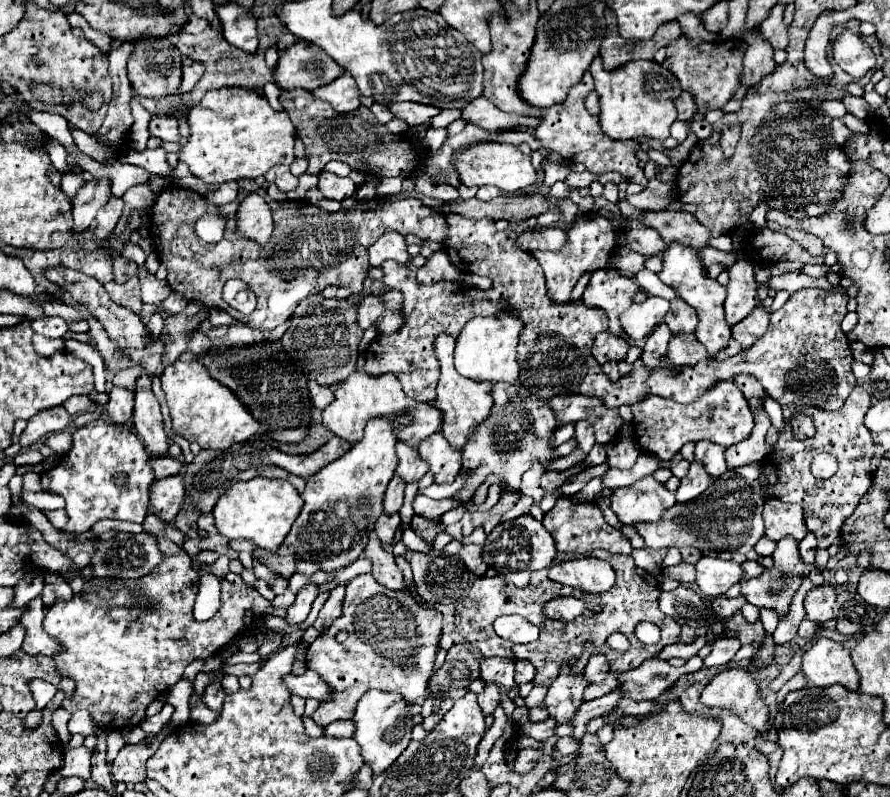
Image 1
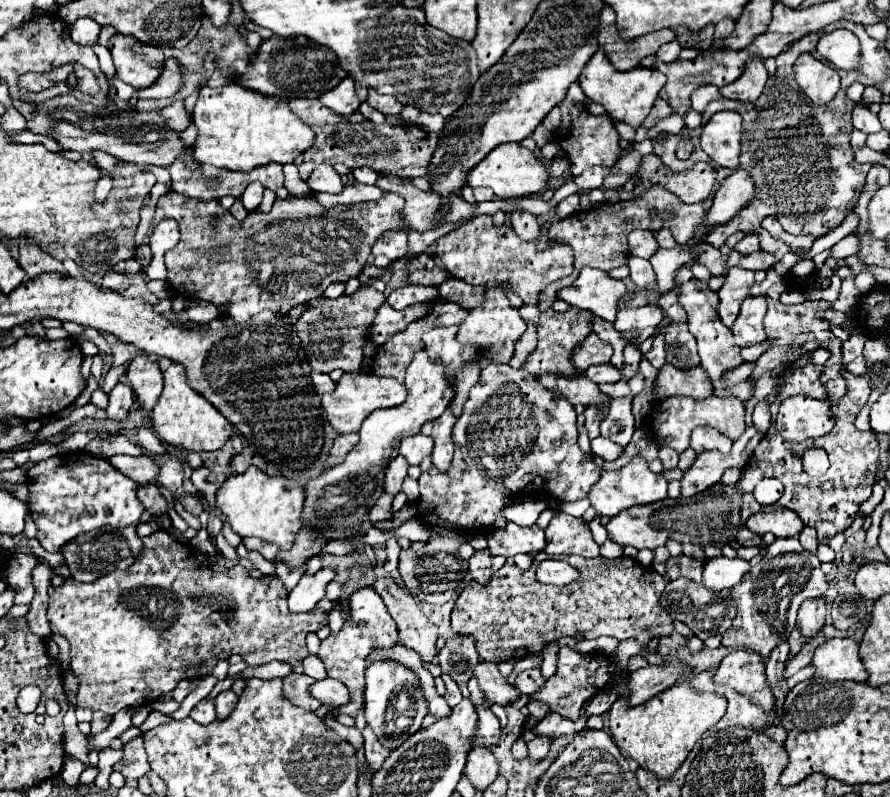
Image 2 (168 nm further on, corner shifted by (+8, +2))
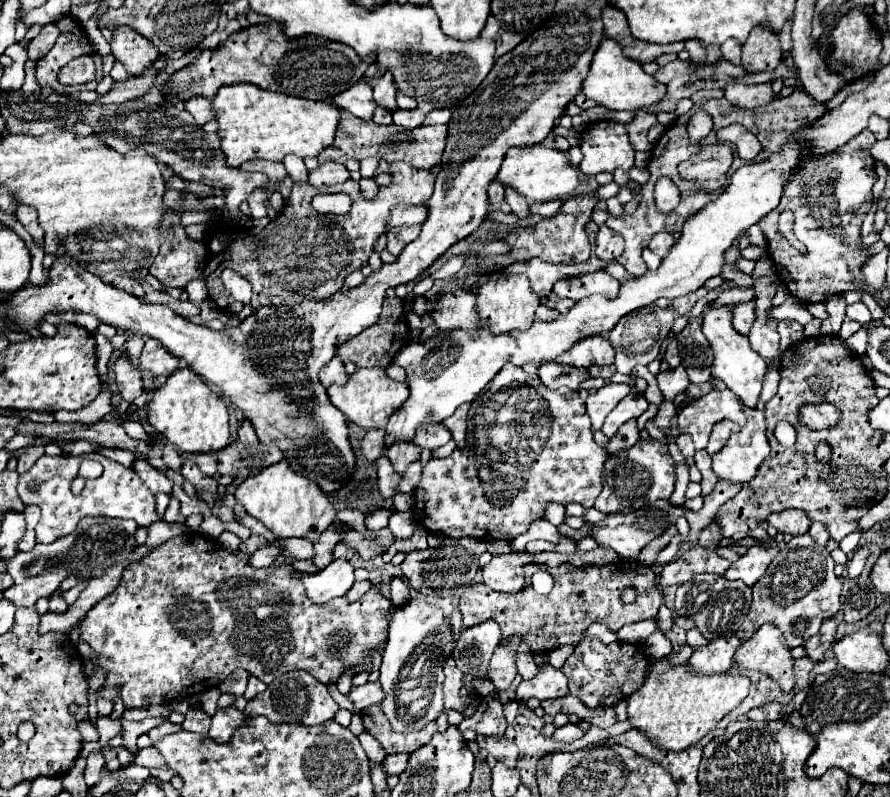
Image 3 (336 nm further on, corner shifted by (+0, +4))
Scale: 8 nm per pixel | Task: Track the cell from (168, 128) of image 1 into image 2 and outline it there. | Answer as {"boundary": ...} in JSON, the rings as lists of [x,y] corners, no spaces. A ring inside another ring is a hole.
{"boundary":[[[176,101],[176,103],[168,105],[168,107],[164,107],[160,113],[166,117],[168,127],[172,127],[172,129],[176,129],[180,133],[192,123],[192,115],[190,115],[190,111],[184,109],[184,101]]]}

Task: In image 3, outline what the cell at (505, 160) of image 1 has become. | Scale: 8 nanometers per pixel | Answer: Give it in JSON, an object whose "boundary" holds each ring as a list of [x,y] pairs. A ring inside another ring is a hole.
{"boundary":[[[532,145],[532,147],[512,147],[504,161],[502,167],[496,175],[496,181],[502,183],[504,187],[516,189],[520,195],[532,199],[532,201],[552,201],[570,195],[576,185],[578,185],[578,171],[570,165],[570,159],[566,153],[544,147],[544,145]]]}

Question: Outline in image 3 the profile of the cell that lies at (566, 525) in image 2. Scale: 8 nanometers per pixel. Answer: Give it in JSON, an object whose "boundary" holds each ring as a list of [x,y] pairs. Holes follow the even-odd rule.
{"boundary":[[[560,535],[560,541],[558,541],[558,545],[554,545],[554,551],[562,553],[562,555],[572,555],[572,553],[576,553],[576,541],[566,535]]]}

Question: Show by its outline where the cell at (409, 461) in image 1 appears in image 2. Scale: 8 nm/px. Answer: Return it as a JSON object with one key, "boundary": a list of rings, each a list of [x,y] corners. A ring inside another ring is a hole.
{"boundary":[[[416,435],[416,437],[408,437],[402,439],[400,443],[400,455],[408,459],[410,465],[420,465],[420,461],[430,455],[434,449],[434,441],[426,435]]]}

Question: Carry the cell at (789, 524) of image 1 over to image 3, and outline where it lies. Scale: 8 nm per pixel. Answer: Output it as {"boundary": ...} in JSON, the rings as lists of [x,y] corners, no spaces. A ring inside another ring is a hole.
{"boundary":[[[786,509],[780,513],[772,513],[768,515],[766,523],[770,527],[776,527],[780,533],[788,533],[788,535],[804,535],[810,529],[810,519],[804,511],[800,509]]]}

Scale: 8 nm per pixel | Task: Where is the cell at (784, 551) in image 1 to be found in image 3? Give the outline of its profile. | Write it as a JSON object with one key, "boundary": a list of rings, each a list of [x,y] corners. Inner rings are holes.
{"boundary":[[[808,535],[792,537],[790,543],[780,551],[780,555],[768,565],[764,577],[752,585],[754,587],[754,605],[742,629],[736,631],[740,641],[748,641],[756,629],[764,623],[774,623],[788,641],[788,647],[804,645],[804,641],[818,633],[822,619],[832,617],[840,611],[840,581],[834,575],[834,561],[828,549],[820,549]],[[774,587],[774,597],[770,597],[770,589]]]}

